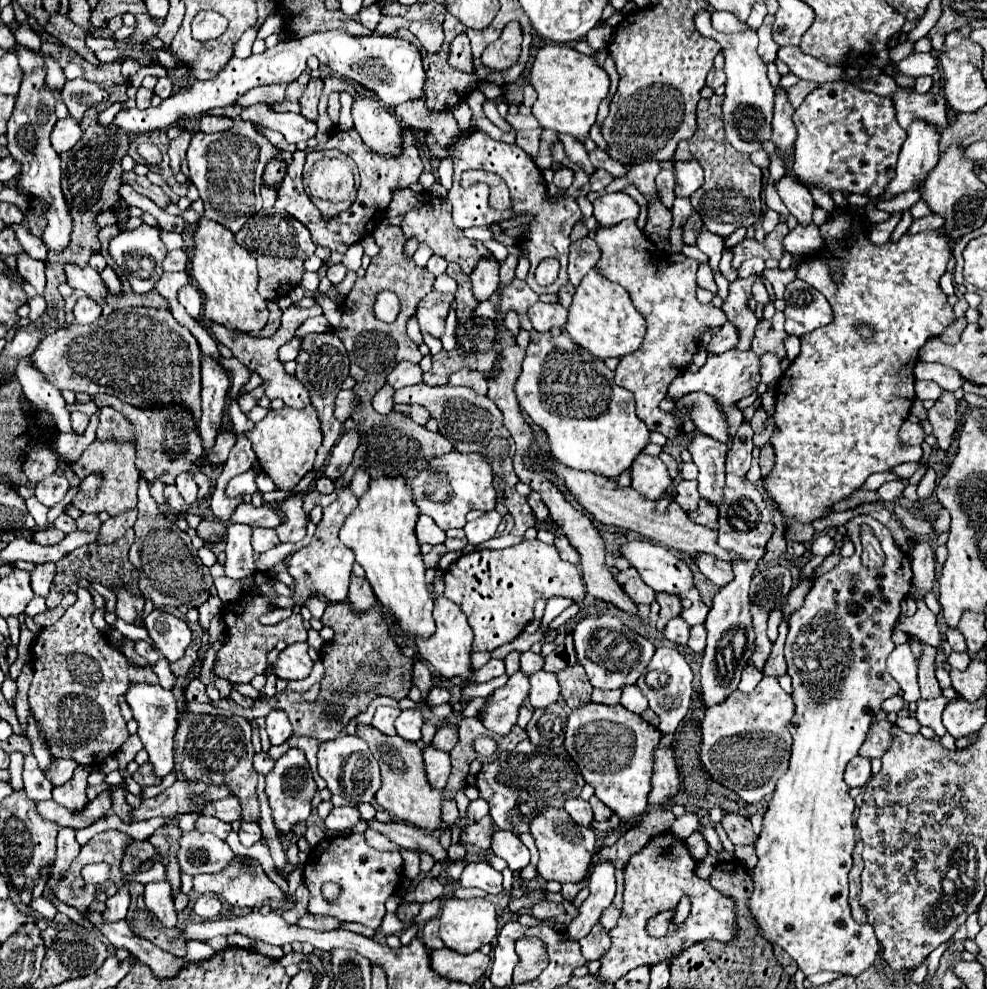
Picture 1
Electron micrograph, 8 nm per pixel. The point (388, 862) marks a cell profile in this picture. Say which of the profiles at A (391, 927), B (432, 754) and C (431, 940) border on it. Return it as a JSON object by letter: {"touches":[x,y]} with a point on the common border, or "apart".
{"A":{"touches":[381,920]},"B":"apart","C":"apart"}

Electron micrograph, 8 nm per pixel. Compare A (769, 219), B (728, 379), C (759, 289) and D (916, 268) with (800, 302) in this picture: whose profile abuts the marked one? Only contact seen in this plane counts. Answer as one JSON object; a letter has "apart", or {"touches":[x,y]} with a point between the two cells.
{"A":"apart","B":"apart","C":"apart","D":{"touches":[825,299]}}

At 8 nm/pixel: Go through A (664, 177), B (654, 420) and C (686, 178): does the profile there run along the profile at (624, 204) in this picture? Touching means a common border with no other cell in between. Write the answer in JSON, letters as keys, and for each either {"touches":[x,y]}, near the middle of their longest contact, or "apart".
{"A":"apart","B":{"touches":[617,223]},"C":"apart"}

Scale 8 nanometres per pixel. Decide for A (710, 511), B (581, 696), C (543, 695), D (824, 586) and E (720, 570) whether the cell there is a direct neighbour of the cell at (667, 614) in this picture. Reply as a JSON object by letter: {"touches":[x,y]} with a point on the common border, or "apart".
{"A":"apart","B":"apart","C":"apart","D":"apart","E":"apart"}

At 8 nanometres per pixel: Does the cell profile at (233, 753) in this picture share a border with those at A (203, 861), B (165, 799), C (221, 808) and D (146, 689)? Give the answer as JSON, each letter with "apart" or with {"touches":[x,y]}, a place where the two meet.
{"A":"apart","B":{"touches":[224,785]},"C":{"touches":[240,804]},"D":{"touches":[172,745]}}

